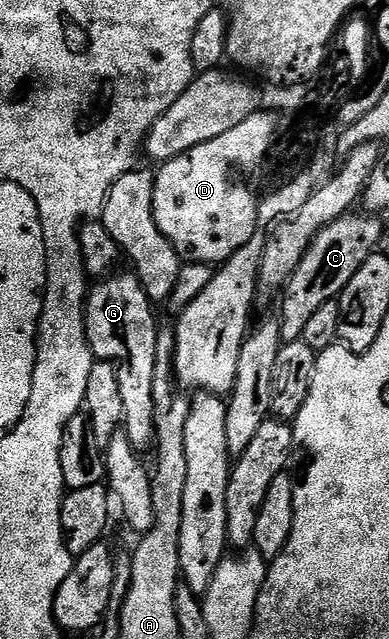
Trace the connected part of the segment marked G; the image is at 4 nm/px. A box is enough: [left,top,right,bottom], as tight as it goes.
[84,274,158,454]

